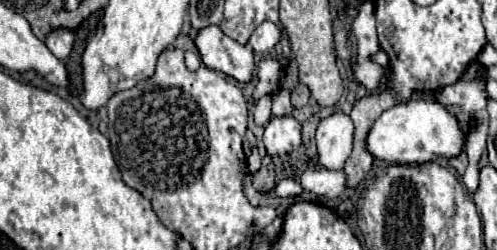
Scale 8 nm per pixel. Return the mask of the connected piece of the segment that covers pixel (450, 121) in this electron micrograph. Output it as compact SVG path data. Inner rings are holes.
M409 99L381 113L373 123L367 149L373 157L379 157L389 163L423 163L423 161L445 161L465 153L465 131L459 125L457 117L443 105L433 99Z

